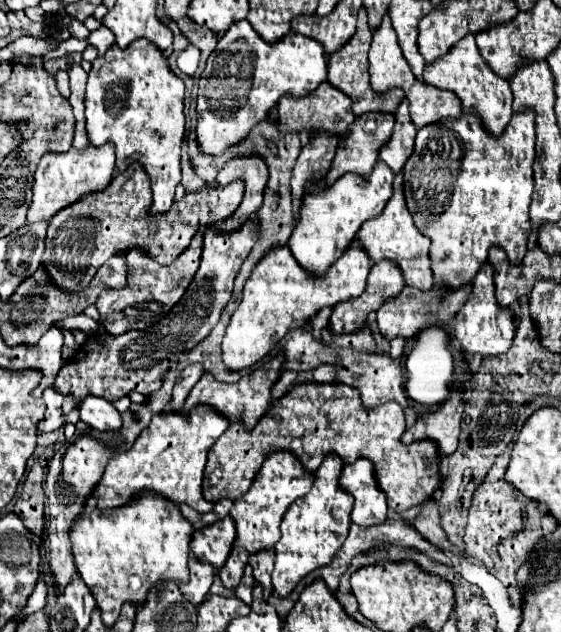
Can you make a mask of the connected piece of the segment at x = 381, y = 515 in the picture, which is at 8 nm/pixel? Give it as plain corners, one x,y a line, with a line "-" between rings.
358,458
352,464
344,464
340,484
356,500
352,510
352,522
360,526
372,526
386,520
386,494
378,490
374,464
368,458

